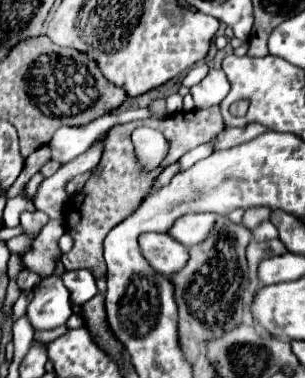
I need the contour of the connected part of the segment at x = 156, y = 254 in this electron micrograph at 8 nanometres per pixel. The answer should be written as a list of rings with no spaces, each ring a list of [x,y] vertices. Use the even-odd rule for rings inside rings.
[[[142,234],[140,248],[150,264],[168,276],[182,270],[184,262],[188,262],[188,248],[168,234]]]

